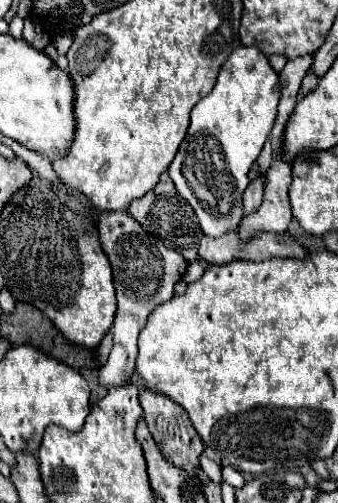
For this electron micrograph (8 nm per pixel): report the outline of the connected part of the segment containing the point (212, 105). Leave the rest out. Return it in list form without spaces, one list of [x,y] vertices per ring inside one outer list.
[[[239,46],[227,56],[225,64],[221,66],[213,90],[205,96],[205,100],[199,100],[199,104],[191,110],[191,124],[189,124],[187,136],[181,142],[177,156],[173,158],[167,172],[177,192],[193,206],[199,218],[201,230],[211,238],[219,238],[221,234],[235,230],[241,224],[241,218],[243,218],[241,216],[241,196],[249,184],[247,172],[251,164],[257,160],[275,124],[279,90],[281,90],[279,74],[273,70],[267,56],[255,46]]]

